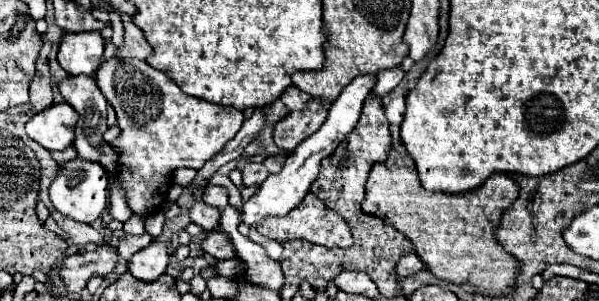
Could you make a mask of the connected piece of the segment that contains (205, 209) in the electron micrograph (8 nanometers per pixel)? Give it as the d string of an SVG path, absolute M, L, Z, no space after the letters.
M198 201L190 209L190 219L192 219L192 223L200 225L204 231L214 231L214 227L220 223L220 211L206 205L204 201Z

